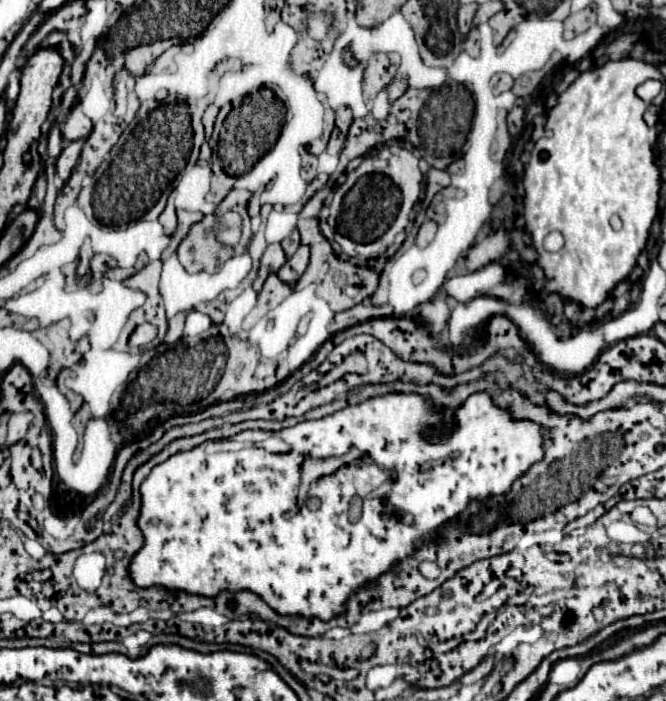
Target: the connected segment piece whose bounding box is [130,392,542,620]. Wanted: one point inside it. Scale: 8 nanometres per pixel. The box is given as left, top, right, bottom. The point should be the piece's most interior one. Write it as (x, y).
(219, 517)

